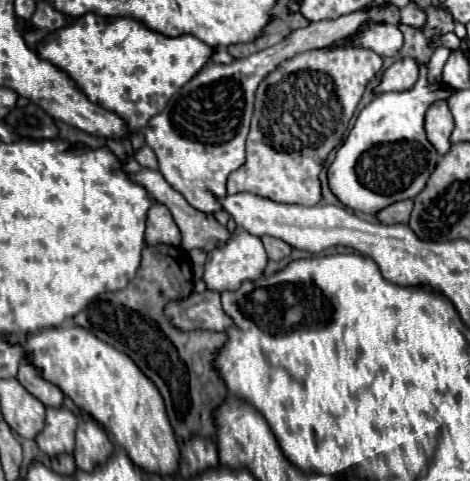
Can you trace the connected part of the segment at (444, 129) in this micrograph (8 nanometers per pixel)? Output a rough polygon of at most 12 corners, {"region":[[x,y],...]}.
{"region":[[446,101],[428,109],[424,129],[440,155],[452,147],[454,129]]}

